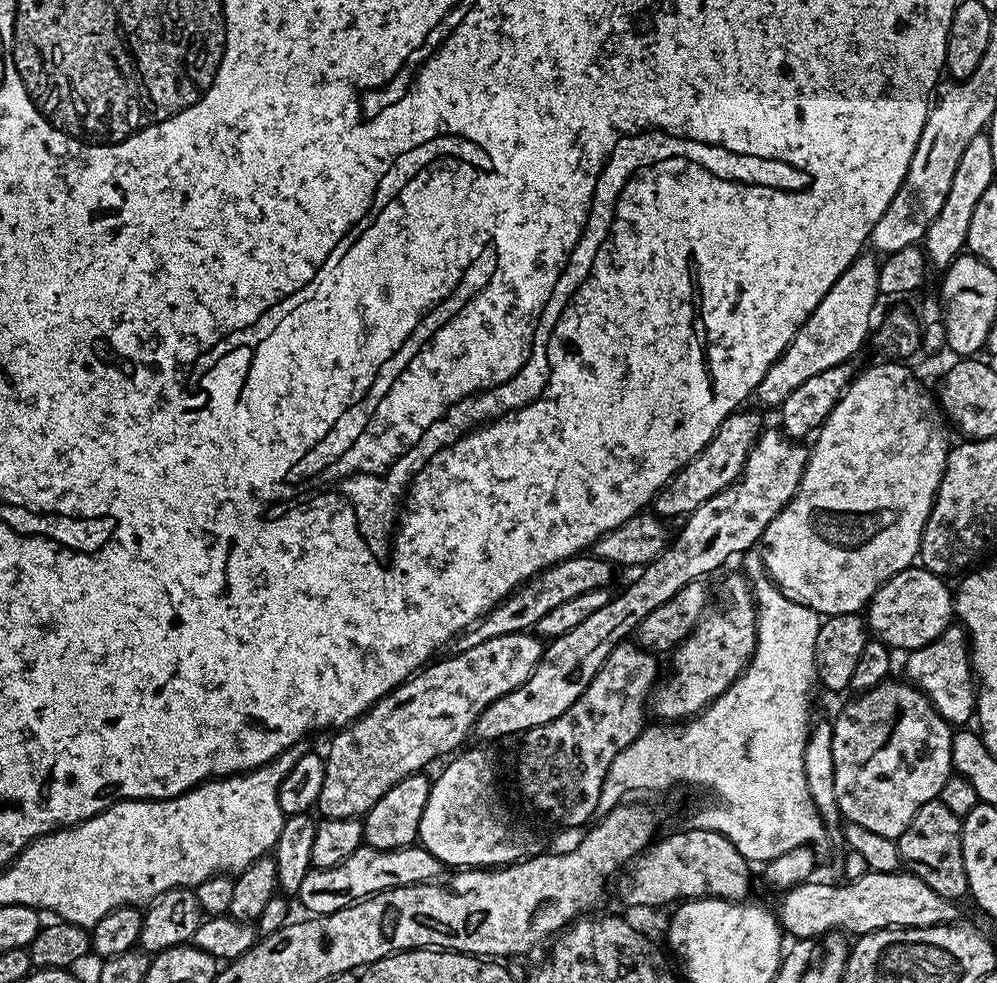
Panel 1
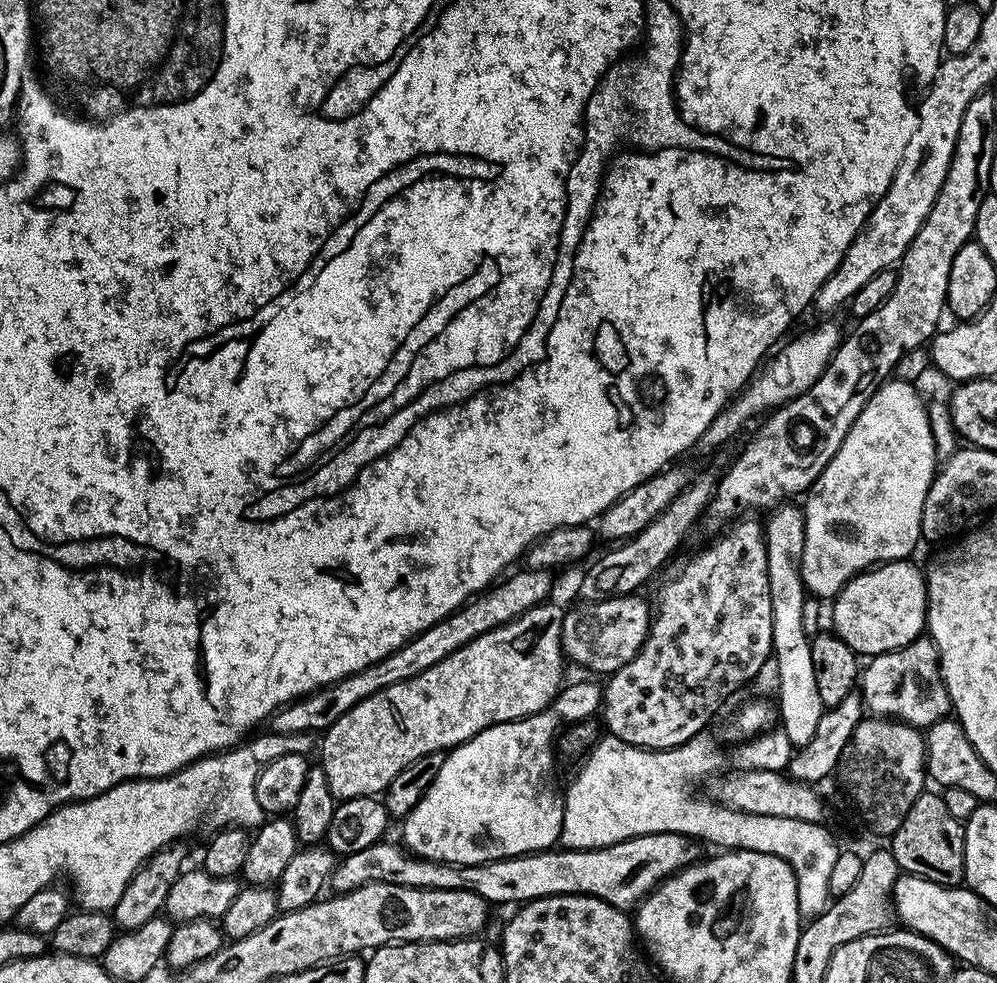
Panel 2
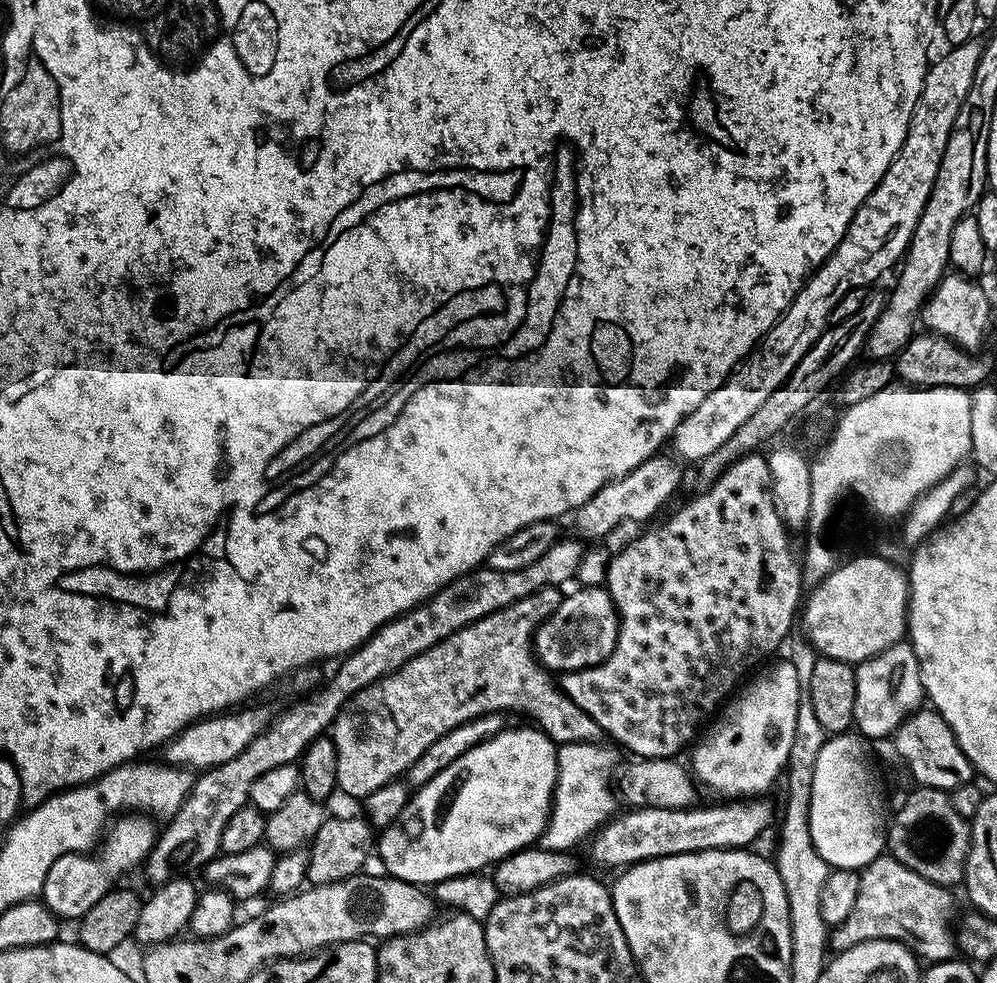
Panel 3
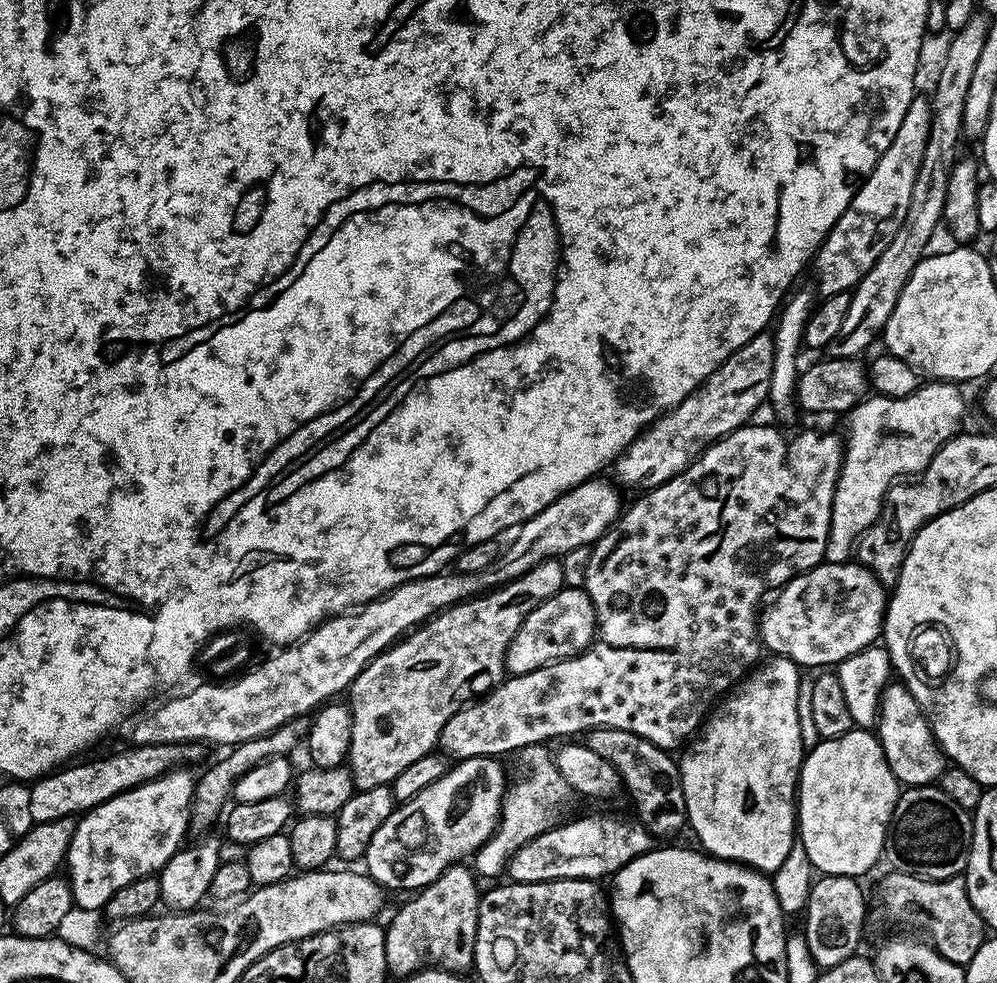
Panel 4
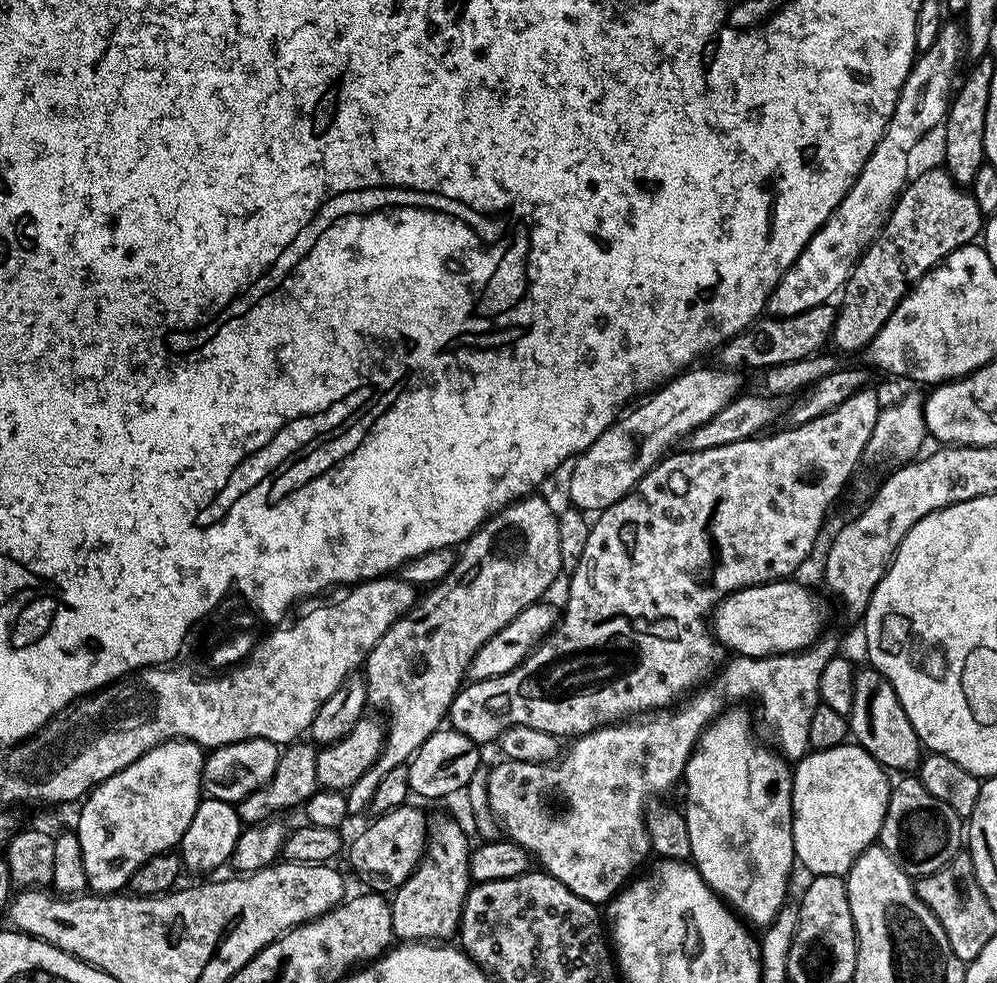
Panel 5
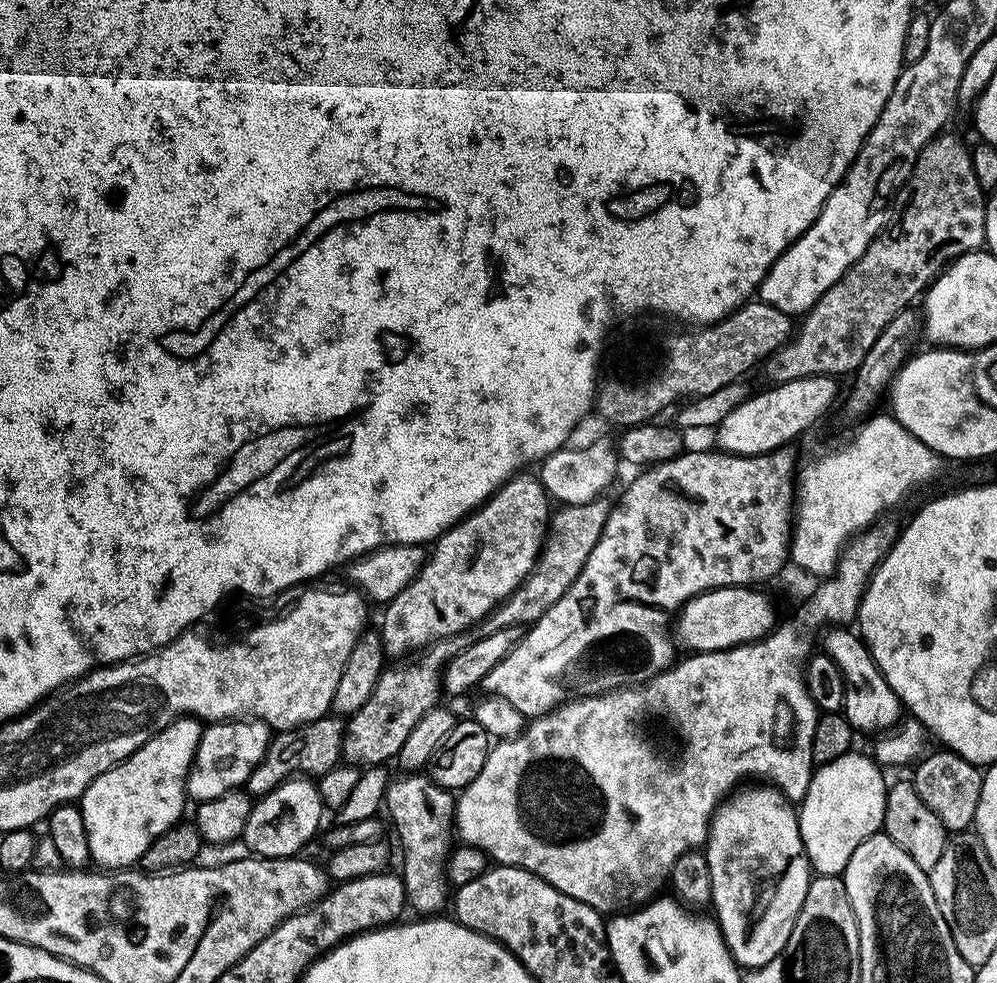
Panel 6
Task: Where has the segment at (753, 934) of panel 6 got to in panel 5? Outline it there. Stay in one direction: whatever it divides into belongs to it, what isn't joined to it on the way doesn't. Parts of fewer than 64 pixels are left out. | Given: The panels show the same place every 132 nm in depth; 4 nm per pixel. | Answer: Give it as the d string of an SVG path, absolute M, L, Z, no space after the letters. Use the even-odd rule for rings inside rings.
M729 706L704 729L700 735L700 740L696 744L692 757L686 762L684 767L684 778L682 788L688 791L688 801L682 804L682 811L686 818L686 830L690 830L690 860L691 863L700 871L700 877L707 882L716 895L740 917L741 920L757 929L763 930L774 922L780 908L785 907L788 896L788 879L792 876L792 864L797 863L797 857L792 837L792 779L793 769L788 766L775 747L767 748L762 741L756 737L756 732L752 729L752 716L744 706Z

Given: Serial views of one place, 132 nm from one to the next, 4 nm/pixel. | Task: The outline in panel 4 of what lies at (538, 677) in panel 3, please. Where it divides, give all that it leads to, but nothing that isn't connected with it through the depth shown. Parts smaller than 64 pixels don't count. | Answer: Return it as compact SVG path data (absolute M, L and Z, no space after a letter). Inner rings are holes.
M556 558L543 560L517 580L477 594L459 604L452 604L437 616L413 628L385 652L379 652L353 678L346 689L346 703L352 715L346 767L352 774L353 789L370 790L374 786L391 785L392 780L398 778L406 766L410 766L410 762L418 762L418 758L428 755L437 747L442 726L450 722L457 710L484 693L491 692L505 679L504 655L518 626L522 626L524 616L530 614L534 606L546 602L546 598L558 594L558 590L565 587L564 568L560 564L563 563ZM613 728L592 729L587 733L586 744L616 768L621 785L626 790L628 787L632 795L632 804L636 807L635 819L653 838L672 836L680 827L685 827L688 811L682 794L680 766L675 759L668 757L671 755L665 749L654 746L654 742L638 734L630 734L630 730Z

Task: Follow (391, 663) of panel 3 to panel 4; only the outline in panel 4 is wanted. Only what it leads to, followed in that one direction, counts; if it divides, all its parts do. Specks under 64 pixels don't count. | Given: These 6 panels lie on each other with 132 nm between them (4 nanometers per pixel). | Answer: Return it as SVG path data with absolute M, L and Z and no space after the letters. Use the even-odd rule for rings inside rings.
M304 718L286 722L265 736L259 736L253 740L247 740L246 742L235 745L235 747L229 751L232 752L229 756L222 757L217 764L212 764L204 773L199 773L196 789L192 795L191 823L195 825L195 827L197 824L198 827L204 828L216 815L219 817L229 803L232 795L232 785L236 783L236 779L241 776L246 769L253 768L258 762L268 760L271 756L288 756L292 754L292 751L296 748L296 740L303 741L305 739L308 726L309 721Z

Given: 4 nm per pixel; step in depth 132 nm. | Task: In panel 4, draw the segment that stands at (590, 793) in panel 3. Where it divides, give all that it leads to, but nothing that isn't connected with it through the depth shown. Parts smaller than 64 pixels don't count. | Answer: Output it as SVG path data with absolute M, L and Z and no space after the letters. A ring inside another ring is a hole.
M531 744L522 750L522 756L532 763L532 781L520 780L505 791L504 803L500 806L500 823L492 837L477 848L470 857L471 867L477 877L496 876L505 869L508 859L514 854L518 846L525 844L538 834L542 834L550 826L548 811L563 798L569 795L570 789L560 775L554 771L553 765L544 761L543 747Z

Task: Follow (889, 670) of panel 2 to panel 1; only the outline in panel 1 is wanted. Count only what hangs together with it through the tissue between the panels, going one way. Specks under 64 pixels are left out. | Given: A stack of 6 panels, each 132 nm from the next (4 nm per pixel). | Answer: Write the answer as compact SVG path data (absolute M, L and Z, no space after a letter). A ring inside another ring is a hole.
M949 626L934 642L909 651L907 656L903 675L923 692L945 721L953 726L973 721L978 688L972 671L970 640L963 627Z

